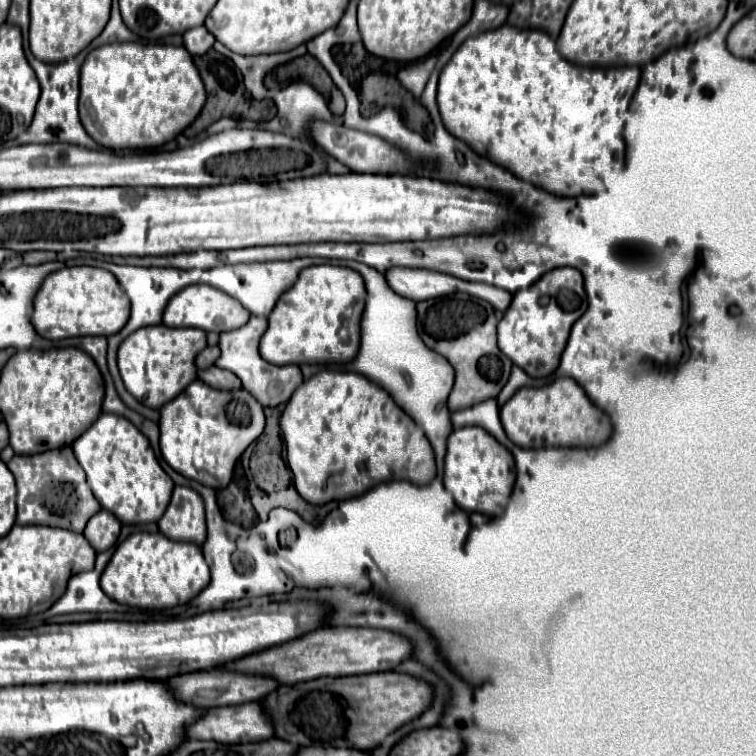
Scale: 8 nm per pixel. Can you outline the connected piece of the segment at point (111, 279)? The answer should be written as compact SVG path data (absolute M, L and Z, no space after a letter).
M73 266L51 272L39 286L31 324L37 334L47 340L61 340L73 336L111 336L117 334L129 318L129 302L115 282L115 276L103 268L93 266Z

